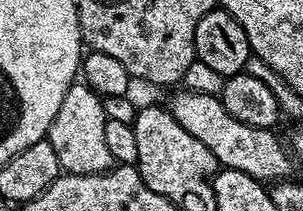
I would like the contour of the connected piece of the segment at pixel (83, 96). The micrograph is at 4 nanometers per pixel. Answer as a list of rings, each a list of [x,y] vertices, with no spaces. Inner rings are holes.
[[[77,82],[66,90],[66,98],[62,98],[62,106],[58,110],[54,122],[50,122],[47,140],[54,146],[54,154],[58,154],[61,173],[69,176],[82,174],[98,174],[113,167],[114,161],[106,146],[106,122],[109,120],[103,112],[102,97],[83,82]]]

